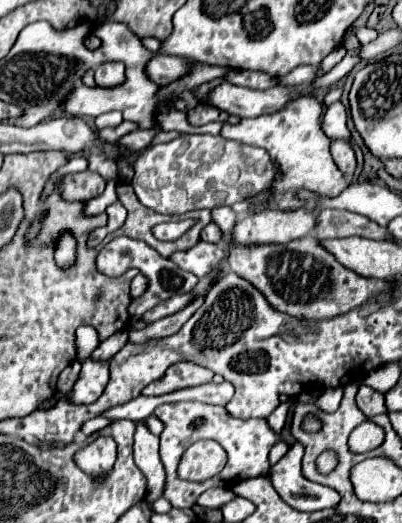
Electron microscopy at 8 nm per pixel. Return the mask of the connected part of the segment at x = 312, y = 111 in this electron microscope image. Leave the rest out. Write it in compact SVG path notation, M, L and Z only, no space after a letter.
M304 96L304 100L294 100L290 108L284 108L276 114L262 114L256 118L242 118L238 124L224 124L222 136L248 144L248 146L260 146L264 148L272 162L278 166L282 176L276 176L270 184L266 194L270 194L268 202L262 206L252 206L250 212L260 212L264 208L276 208L282 212L294 212L298 208L318 208L308 204L308 200L298 198L298 190L310 190L322 198L334 198L336 188L338 192L344 188L344 176L334 164L330 156L330 140L322 132L320 124L314 124L314 118L322 116L322 104L314 96Z

